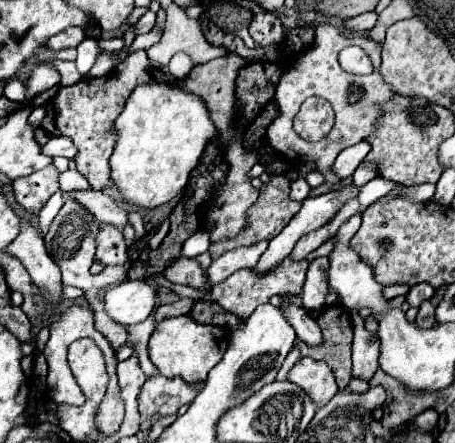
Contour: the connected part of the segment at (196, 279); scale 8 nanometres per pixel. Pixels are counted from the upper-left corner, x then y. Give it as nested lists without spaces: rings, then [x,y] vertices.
[[[181,256],[179,260],[175,260],[175,264],[171,264],[163,272],[163,276],[173,284],[185,284],[185,286],[191,286],[191,288],[197,288],[203,292],[207,290],[207,274],[201,268],[201,264],[193,258]]]

